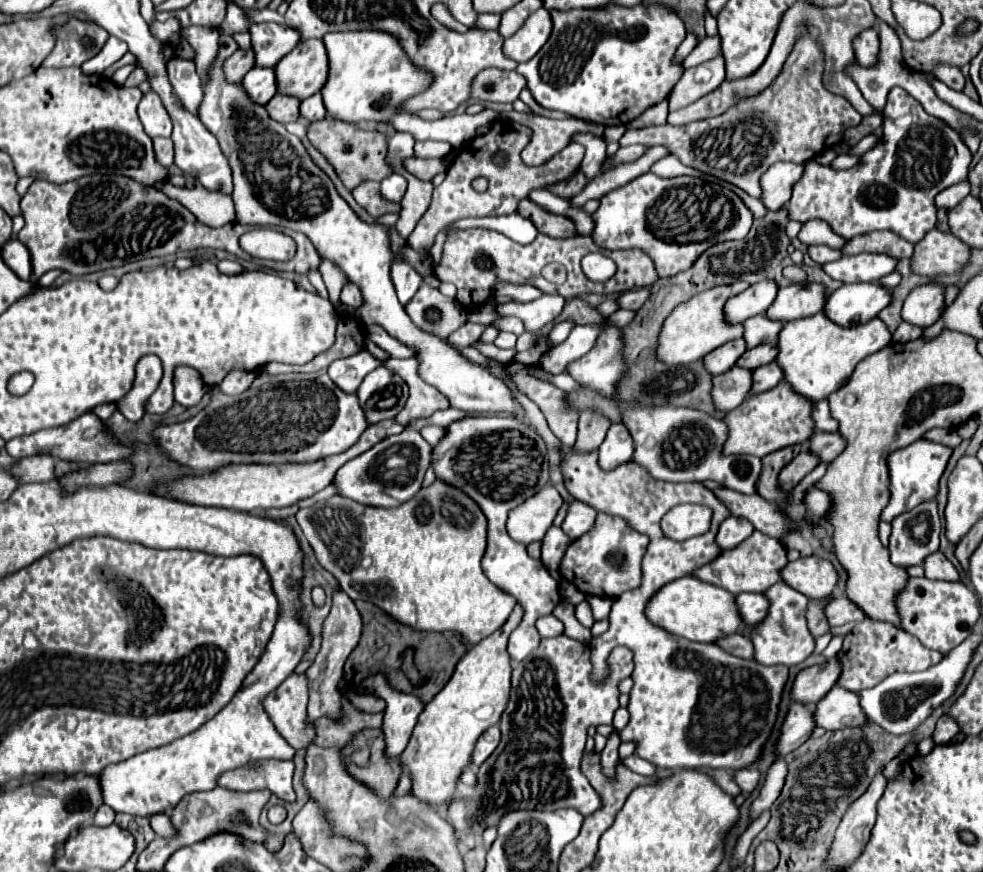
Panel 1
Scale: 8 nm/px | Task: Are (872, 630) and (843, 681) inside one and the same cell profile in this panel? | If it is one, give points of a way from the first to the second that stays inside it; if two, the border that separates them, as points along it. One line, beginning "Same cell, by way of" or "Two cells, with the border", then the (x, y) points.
Same cell, by way of (857, 657)

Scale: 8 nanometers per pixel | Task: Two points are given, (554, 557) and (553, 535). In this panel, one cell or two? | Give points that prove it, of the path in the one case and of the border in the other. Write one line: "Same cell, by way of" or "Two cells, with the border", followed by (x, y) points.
Same cell, by way of (553, 553)

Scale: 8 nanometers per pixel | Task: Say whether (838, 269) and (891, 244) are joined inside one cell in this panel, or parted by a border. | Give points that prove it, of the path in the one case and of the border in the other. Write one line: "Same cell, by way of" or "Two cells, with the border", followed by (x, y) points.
Two cells, with the border (843, 254), (850, 256), (859, 255), (860, 253), (881, 253), (898, 260)

